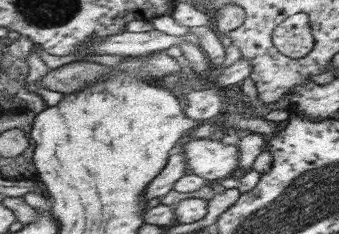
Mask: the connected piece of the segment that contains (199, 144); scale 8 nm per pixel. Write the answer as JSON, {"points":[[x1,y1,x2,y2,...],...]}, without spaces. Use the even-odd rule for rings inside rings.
{"points":[[219,135,188,139,179,145,177,150,180,148,187,156,187,164,192,173,211,182,231,177,239,169,239,144,221,143]]}

